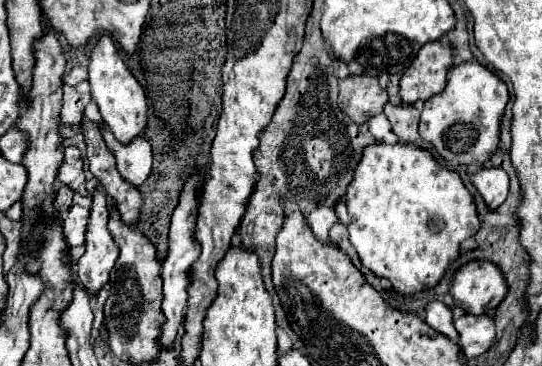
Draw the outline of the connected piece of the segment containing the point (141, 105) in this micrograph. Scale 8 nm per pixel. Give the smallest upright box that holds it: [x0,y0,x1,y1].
[89,36,147,142]

